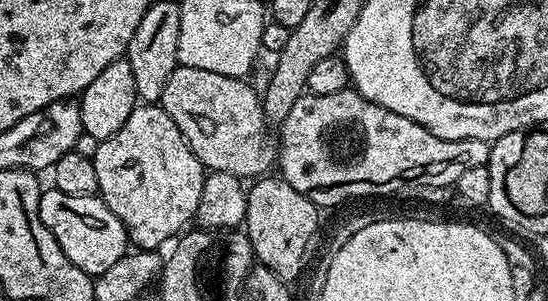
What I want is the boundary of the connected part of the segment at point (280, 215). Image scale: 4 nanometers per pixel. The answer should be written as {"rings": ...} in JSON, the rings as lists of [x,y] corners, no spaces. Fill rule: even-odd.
{"rings":[[[273,174],[254,179],[248,185],[245,201],[247,210],[243,231],[251,242],[256,263],[260,267],[270,268],[283,281],[296,281],[297,268],[303,268],[300,266],[301,251],[313,229],[313,208],[293,189],[286,188],[283,179]]]}

